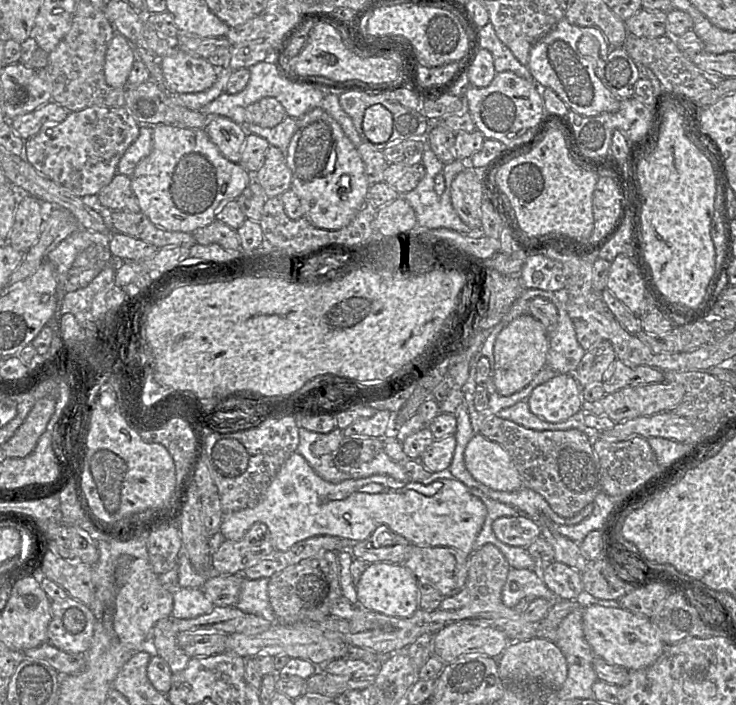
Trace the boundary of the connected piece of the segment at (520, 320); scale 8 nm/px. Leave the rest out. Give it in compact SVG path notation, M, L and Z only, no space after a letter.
M521 315L496 337L493 347L493 383L497 393L510 396L525 388L546 366L549 351L548 332L532 315Z

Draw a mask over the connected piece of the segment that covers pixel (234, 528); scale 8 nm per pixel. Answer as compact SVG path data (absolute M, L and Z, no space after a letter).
M295 451L256 506L224 514L220 533L225 540L238 541L254 523L262 522L269 530L275 551L286 551L300 541L319 535L360 542L377 528L385 527L413 545L452 547L469 556L486 516L483 501L456 478L442 478L425 485L373 475L331 483L322 479Z

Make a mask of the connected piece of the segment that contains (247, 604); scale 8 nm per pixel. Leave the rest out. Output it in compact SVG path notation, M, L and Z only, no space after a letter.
M245 578L235 606L245 613L261 616L270 621L276 621L277 617L269 602L268 583L268 578L256 580Z

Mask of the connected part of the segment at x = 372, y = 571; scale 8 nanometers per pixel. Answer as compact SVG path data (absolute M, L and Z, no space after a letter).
M369 563L355 585L357 603L365 610L396 618L412 616L418 609L417 577L403 564Z

